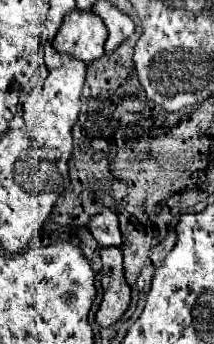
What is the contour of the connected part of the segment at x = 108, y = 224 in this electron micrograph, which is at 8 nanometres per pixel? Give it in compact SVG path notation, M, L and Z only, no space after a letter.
M104 207L100 213L90 217L90 231L102 247L122 245L122 231L120 231L118 217L108 207Z

